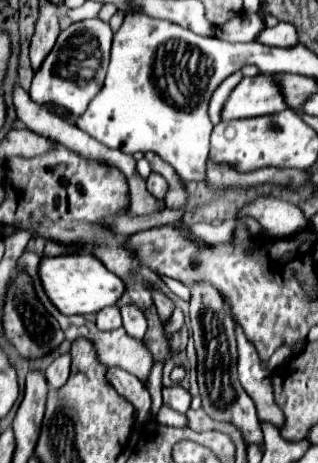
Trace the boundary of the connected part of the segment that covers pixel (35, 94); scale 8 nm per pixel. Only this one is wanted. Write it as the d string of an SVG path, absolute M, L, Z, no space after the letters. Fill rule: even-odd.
M100 18L76 22L58 34L58 40L52 52L44 58L44 64L36 70L30 96L34 102L44 104L46 100L68 100L68 112L72 116L82 116L90 104L90 100L100 92L108 58L110 58L110 44L112 44L112 30Z

